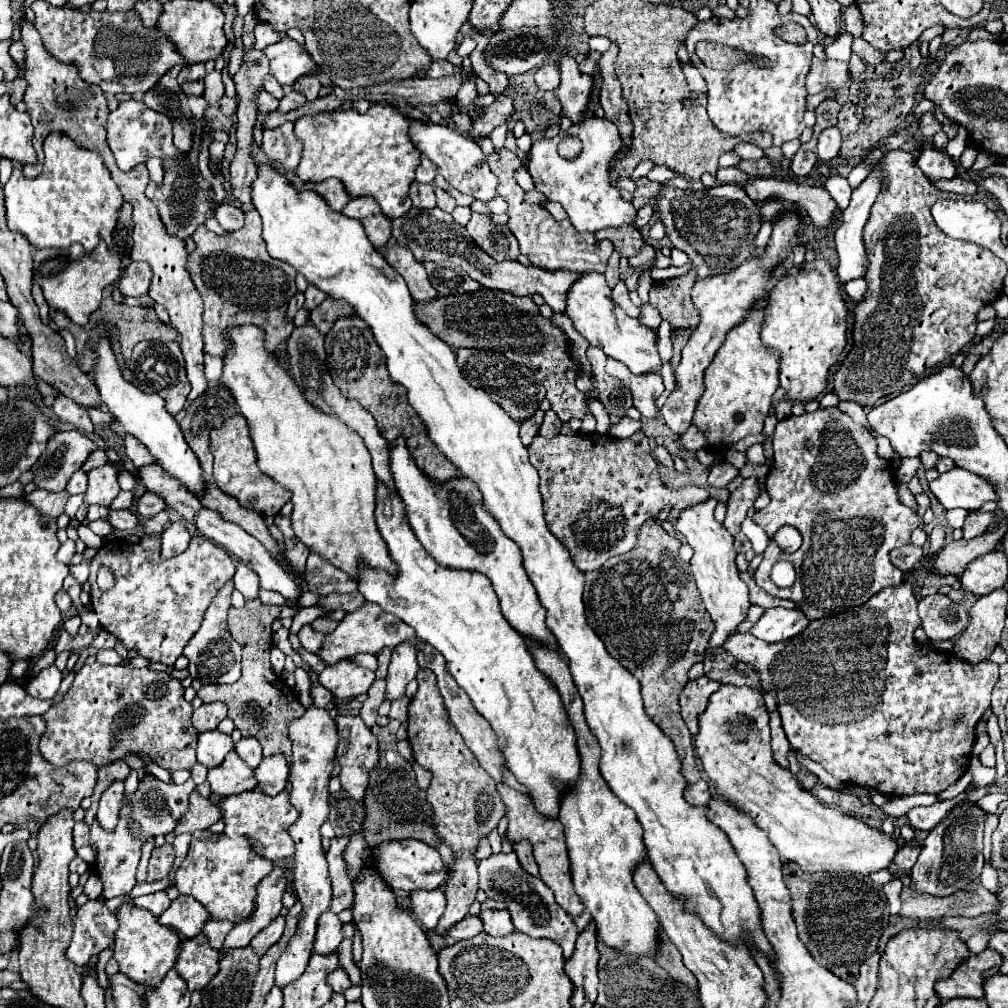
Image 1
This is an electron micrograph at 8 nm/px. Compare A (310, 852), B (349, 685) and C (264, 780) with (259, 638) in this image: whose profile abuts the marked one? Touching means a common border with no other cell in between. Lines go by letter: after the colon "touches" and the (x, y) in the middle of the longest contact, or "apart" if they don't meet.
A: touches (291, 738)
B: apart
C: touches (279, 754)

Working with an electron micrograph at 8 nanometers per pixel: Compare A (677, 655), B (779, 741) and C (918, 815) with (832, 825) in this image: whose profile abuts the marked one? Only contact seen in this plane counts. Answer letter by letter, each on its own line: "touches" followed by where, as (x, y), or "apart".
A: touches (689, 731)
B: touches (770, 745)
C: apart

